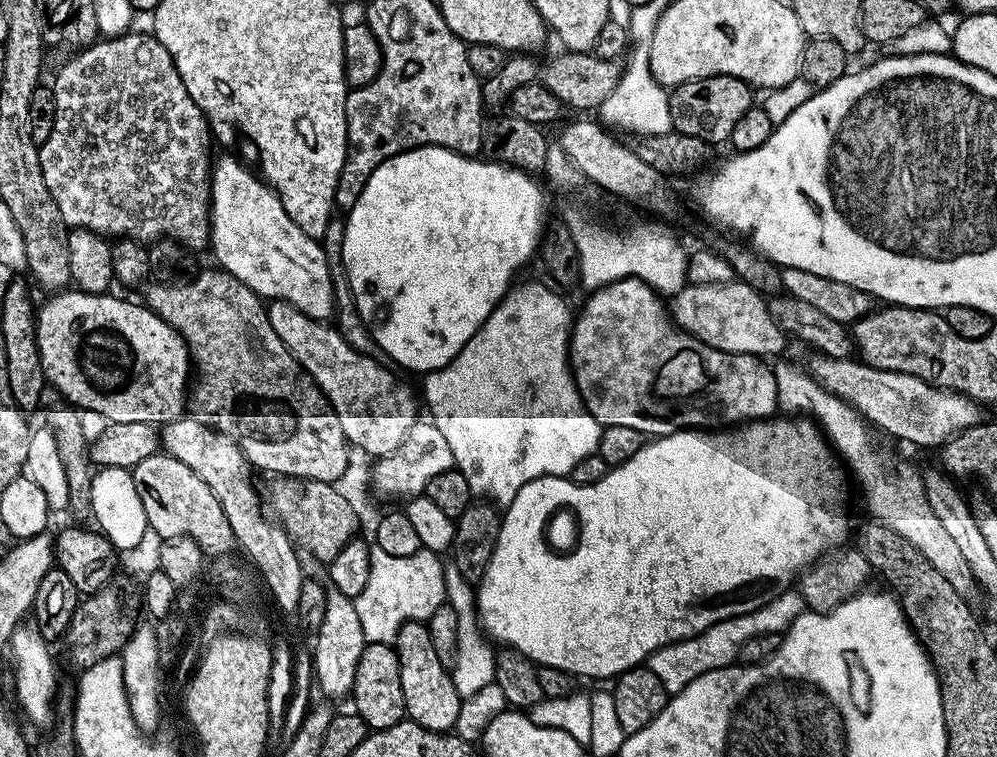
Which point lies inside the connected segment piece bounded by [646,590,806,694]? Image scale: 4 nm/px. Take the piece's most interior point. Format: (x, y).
(677, 665)

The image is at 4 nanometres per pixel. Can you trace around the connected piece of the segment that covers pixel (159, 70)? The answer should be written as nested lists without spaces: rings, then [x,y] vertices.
[[[137,30],[129,31],[123,36],[101,39],[77,51],[73,60],[68,60],[60,68],[56,76],[56,84],[51,85],[56,97],[56,113],[54,126],[46,142],[39,147],[42,178],[46,178],[46,186],[50,186],[50,194],[54,202],[58,202],[58,210],[62,210],[62,218],[69,229],[85,228],[97,232],[105,238],[127,238],[141,242],[155,242],[161,238],[176,241],[185,249],[204,248],[210,244],[210,201],[212,199],[212,182],[210,179],[210,160],[208,164],[208,136],[210,129],[204,112],[196,105],[194,98],[186,90],[166,46],[158,42],[155,35],[143,36]]]

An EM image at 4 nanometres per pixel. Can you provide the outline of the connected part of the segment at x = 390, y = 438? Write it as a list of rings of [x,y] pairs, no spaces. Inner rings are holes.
[[[285,300],[271,301],[267,305],[267,309],[268,321],[270,326],[274,326],[274,334],[278,334],[278,338],[282,338],[286,350],[290,350],[290,354],[294,354],[294,358],[302,365],[304,371],[310,374],[310,378],[322,390],[322,394],[330,402],[334,414],[338,414],[338,422],[342,422],[342,430],[346,434],[349,445],[353,449],[361,448],[366,455],[372,456],[371,458],[389,456],[391,452],[398,450],[398,446],[402,446],[406,434],[410,434],[410,430],[418,423],[417,393],[415,396],[391,372],[391,370],[393,371],[391,367],[383,368],[378,361],[371,360],[373,358],[371,355],[354,350],[354,346],[350,346],[344,335],[331,323],[310,318],[306,314],[302,314],[302,310],[290,306]]]

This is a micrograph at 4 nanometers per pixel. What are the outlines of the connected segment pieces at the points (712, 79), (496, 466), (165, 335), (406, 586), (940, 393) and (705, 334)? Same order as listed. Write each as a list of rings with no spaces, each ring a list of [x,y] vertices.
[[[707,76],[677,84],[668,92],[670,122],[677,132],[690,134],[690,138],[702,138],[710,145],[719,146],[723,140],[724,143],[731,141],[738,118],[742,118],[746,110],[753,108],[752,95],[752,85],[733,76]]]
[[[519,284],[509,288],[508,293],[500,299],[498,306],[490,314],[490,318],[486,318],[486,322],[476,331],[474,338],[470,338],[470,342],[466,342],[466,346],[462,346],[460,353],[451,362],[423,377],[423,403],[424,400],[428,403],[428,412],[432,415],[429,416],[431,423],[438,426],[442,438],[446,438],[446,443],[450,446],[450,454],[454,454],[456,471],[462,473],[466,482],[470,482],[473,497],[483,498],[497,506],[507,506],[510,502],[514,502],[518,490],[522,490],[522,486],[526,486],[526,482],[534,482],[534,478],[567,477],[574,470],[574,466],[578,466],[578,462],[582,462],[582,458],[593,455],[598,448],[597,437],[595,435],[588,436],[588,424],[590,425],[588,405],[582,402],[580,391],[572,377],[572,365],[568,362],[568,340],[572,337],[573,309],[568,309],[568,304],[559,296],[559,294],[561,295],[559,291],[556,291],[557,293],[544,292],[544,288],[540,284]]]
[[[63,290],[47,297],[44,305],[39,305],[36,314],[36,349],[40,355],[40,365],[44,371],[44,379],[61,392],[63,399],[77,409],[96,410],[104,414],[109,422],[146,422],[163,426],[172,420],[179,420],[185,415],[186,405],[190,400],[190,357],[188,343],[158,314],[154,314],[143,303],[135,304],[132,300],[119,300],[113,294],[90,294],[79,290]]]
[[[373,545],[366,587],[362,594],[353,597],[365,641],[372,644],[392,644],[406,621],[428,621],[437,606],[446,602],[443,570],[443,559],[426,548],[420,548],[406,557],[395,557]]]
[[[812,354],[806,363],[806,371],[827,392],[851,404],[873,429],[885,432],[896,440],[917,444],[920,448],[942,446],[952,436],[964,432],[970,426],[981,423],[981,405],[961,392],[947,392],[936,388],[922,378],[910,374],[878,370],[859,358],[839,360],[829,356]]]
[[[739,278],[724,284],[688,284],[671,297],[670,315],[677,328],[706,342],[714,350],[773,358],[784,348],[786,333],[776,325],[761,293]]]

